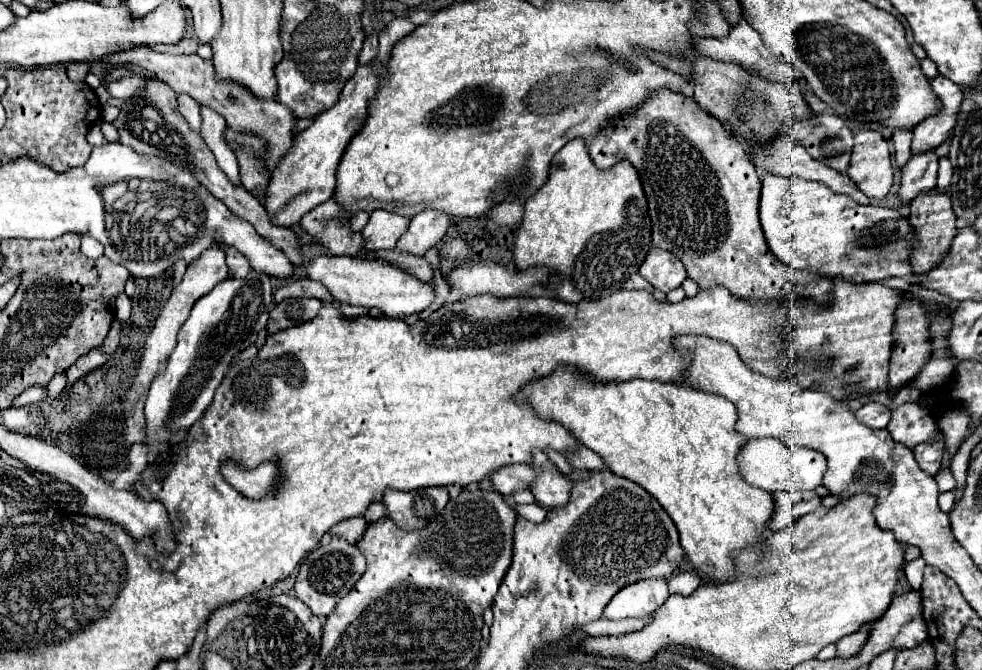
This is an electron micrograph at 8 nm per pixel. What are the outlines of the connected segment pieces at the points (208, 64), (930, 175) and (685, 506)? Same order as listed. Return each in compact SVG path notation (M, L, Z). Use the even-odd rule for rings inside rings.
M132 48L126 52L110 54L102 60L110 62L110 64L130 62L148 72L154 72L174 92L186 92L196 102L206 104L206 106L214 108L216 112L220 112L226 118L226 124L230 130L242 132L242 134L254 134L254 136L262 138L266 142L266 148L260 152L258 162L262 162L264 168L268 168L268 172L274 172L278 162L284 158L286 152L290 152L290 148L294 144L294 134L292 134L294 124L296 124L294 112L290 112L290 108L286 108L284 104L280 104L276 100L254 96L246 86L234 84L232 80L216 78L216 68L214 68L212 60L204 60L198 54L188 54L188 56L186 54L178 54L178 56L160 54L160 52L152 52L150 48Z
M934 150L910 154L906 166L902 168L902 182L900 182L900 200L910 202L918 196L918 192L924 192L926 188L932 190L936 186L936 174L938 174L938 156Z
M558 368L558 370L556 370L554 374L550 374L548 378L540 380L540 382L534 382L534 384L530 384L528 388L524 388L518 396L522 396L522 400L528 398L530 404L534 406L534 410L536 410L542 418L546 418L546 420L556 420L556 422L560 422L562 426L566 426L568 430L572 430L574 436L576 436L578 440L582 440L582 444L584 444L586 448L598 452L598 454L606 460L608 468L610 468L614 474L624 476L624 478L628 478L628 480L640 484L642 488L646 488L646 490L662 504L662 508L672 516L672 520L674 520L674 524L676 524L676 528L678 528L678 532L680 532L680 544L682 544L682 548L684 548L684 554L686 554L690 566L694 568L694 572L696 572L704 582L714 582L714 584L722 582L722 584L724 584L724 582L736 580L736 578L738 578L738 570L736 570L734 554L736 554L738 550L744 550L744 548L754 548L754 550L760 552L760 548L764 546L764 540L766 540L766 536L768 536L768 532L770 532L770 530L768 530L768 522L770 522L770 516L774 516L774 498L772 498L770 492L750 486L750 484L742 478L742 474L740 474L740 470L738 470L738 460L736 460L736 458L738 458L738 452L746 446L746 442L750 442L750 438L748 438L748 436L742 436L740 432L736 432L734 424L736 424L736 420L738 420L738 410L734 408L734 404L730 404L730 400L726 400L726 398L722 398L722 396L706 394L706 392L702 392L702 390L694 390L694 388L690 388L690 386L686 386L686 384L668 384L668 382L656 382L656 380L630 380L630 382L620 382L620 384L614 384L614 382L612 382L612 384L596 384L596 382L586 380L584 376L578 376L572 368Z

